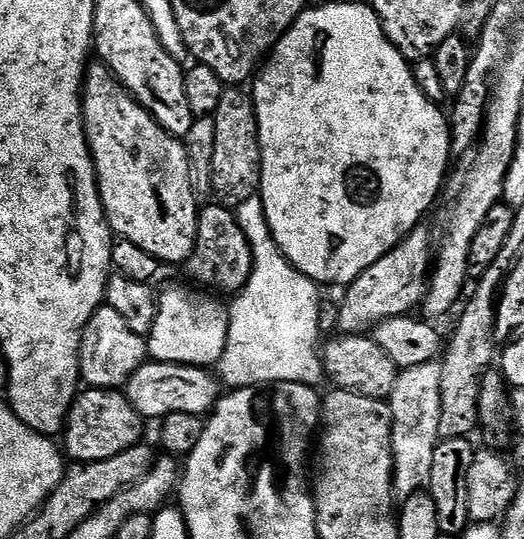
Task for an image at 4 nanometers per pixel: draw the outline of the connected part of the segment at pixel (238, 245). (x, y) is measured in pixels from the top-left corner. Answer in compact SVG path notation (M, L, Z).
M207 203L199 211L194 252L186 260L184 271L195 280L199 289L214 294L237 294L248 282L253 265L254 255L248 246L248 238L244 238L244 230L240 230L237 215L225 204Z

